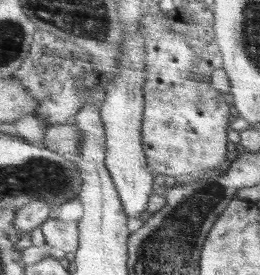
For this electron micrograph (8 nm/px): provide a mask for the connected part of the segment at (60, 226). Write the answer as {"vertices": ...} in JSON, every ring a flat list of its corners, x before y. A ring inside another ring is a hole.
{"vertices":[[50,218,50,221,42,226,46,231,46,241,48,244,58,247,65,252,75,253,80,249,80,226,78,221,60,221,60,219]]}

